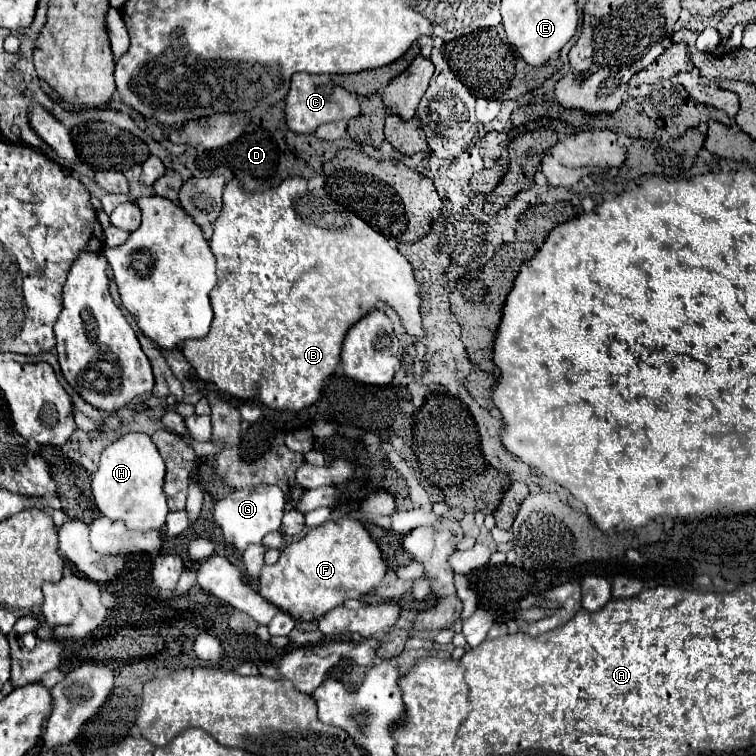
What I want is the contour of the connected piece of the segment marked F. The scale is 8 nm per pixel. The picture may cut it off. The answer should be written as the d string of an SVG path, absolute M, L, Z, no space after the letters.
M336 517L282 549L278 563L262 569L258 593L296 621L314 621L342 605L344 599L358 599L360 595L370 593L380 581L384 601L399 599L412 589L415 580L399 578L398 568L389 568L386 572L378 545L358 519Z

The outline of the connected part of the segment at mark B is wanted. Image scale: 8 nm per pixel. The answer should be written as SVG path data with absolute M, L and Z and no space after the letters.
M288 177L286 181L282 181L278 187L266 189L266 191L254 191L248 193L244 191L236 179L232 179L230 183L226 183L224 187L224 205L222 205L222 213L218 215L216 223L214 223L214 235L210 239L210 249L216 257L216 267L218 267L218 285L210 291L210 299L212 299L212 307L214 307L214 323L210 327L210 333L204 339L190 339L184 343L182 353L188 359L188 363L196 369L196 375L214 385L218 391L228 393L236 399L242 401L260 401L264 405L268 405L270 409L278 409L278 411L300 411L304 407L310 407L321 396L328 377L336 371L336 367L340 365L340 351L342 351L342 341L348 333L348 329L358 323L364 315L368 315L372 309L380 307L380 301L390 305L398 317L402 319L402 327L408 335L412 337L424 337L424 329L422 329L422 315L420 315L420 285L412 273L412 265L408 263L408 259L394 249L388 239L384 235L380 235L378 231L374 231L370 225L366 225L360 217L356 217L354 213L346 211L344 207L340 207L332 197L320 197L308 191L308 181L304 177Z

